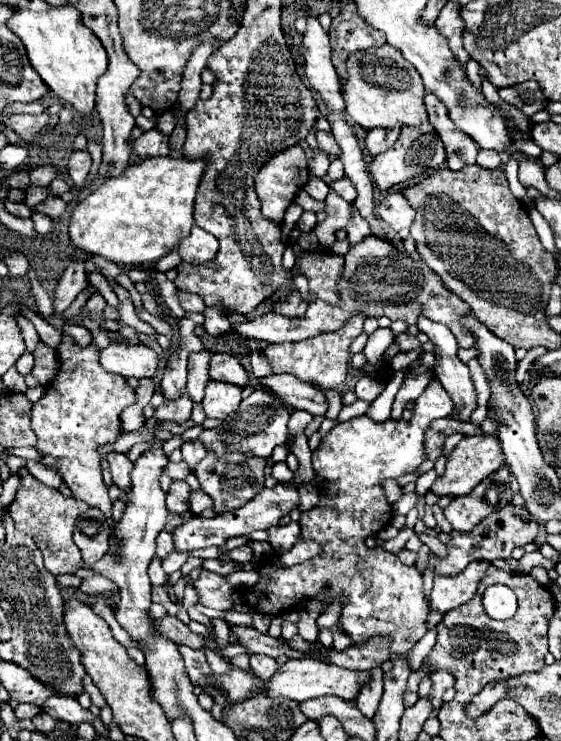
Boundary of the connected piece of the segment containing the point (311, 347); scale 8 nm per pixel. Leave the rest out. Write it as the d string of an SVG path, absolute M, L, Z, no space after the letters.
M353 315L345 327L333 333L325 335L315 335L313 339L305 339L303 343L269 343L263 349L263 355L267 357L273 373L291 373L301 381L313 383L319 389L337 389L339 385L345 383L349 375L349 361L351 361L351 343L353 339L363 331L363 321L365 315Z

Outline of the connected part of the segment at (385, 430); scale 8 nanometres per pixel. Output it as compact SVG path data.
M433 381L427 385L423 395L415 401L415 413L411 421L387 419L377 423L365 415L353 417L347 423L339 423L321 441L319 449L313 451L313 469L327 481L337 483L337 497L327 501L323 494L319 503L311 510L301 513L301 539L315 539L323 545L323 553L293 567L279 567L275 563L259 565L259 581L243 599L247 605L261 613L281 613L295 607L303 599L321 599L323 591L329 589L327 605L343 595L343 611L339 627L351 635L353 643L359 645L371 635L391 635L391 653L409 651L427 631L425 621L429 605L423 595L423 575L415 565L403 565L397 555L383 551L381 547L369 549L365 539L375 535L393 517L393 507L387 503L381 481L397 479L411 473L425 461L423 455L423 433L431 421L447 417L453 411L451 397L443 391L441 383Z

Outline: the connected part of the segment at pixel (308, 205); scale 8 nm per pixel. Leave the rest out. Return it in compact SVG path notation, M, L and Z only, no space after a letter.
M299 191L295 197L295 203L299 203L305 211L313 211L313 213L319 213L325 209L325 201L315 201L313 197L307 195L307 191Z

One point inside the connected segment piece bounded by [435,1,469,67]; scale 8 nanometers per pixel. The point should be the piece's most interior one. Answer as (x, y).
(449, 24)

